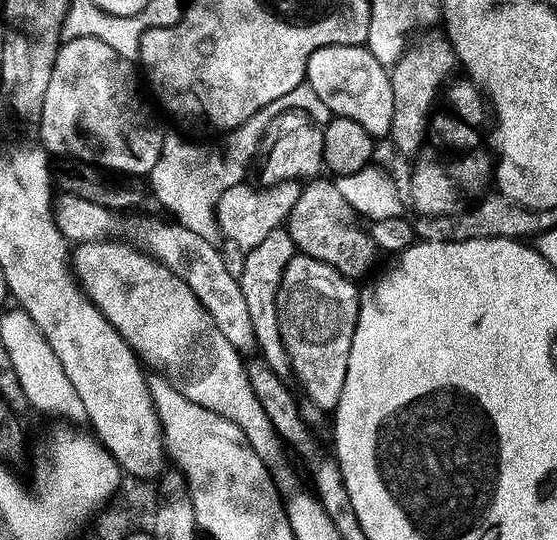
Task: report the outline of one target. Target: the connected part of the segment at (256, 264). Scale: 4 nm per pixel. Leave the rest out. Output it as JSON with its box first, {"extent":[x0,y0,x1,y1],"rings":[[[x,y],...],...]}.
{"extent":[239,226,298,377],"rings":[[[280,226],[269,233],[266,238],[246,250],[239,270],[239,282],[243,289],[243,301],[247,301],[247,311],[251,313],[251,325],[255,329],[257,348],[263,361],[275,372],[276,375],[285,377],[290,374],[289,354],[283,345],[283,337],[279,329],[279,313],[277,312],[277,294],[279,285],[283,281],[283,269],[287,269],[287,261],[298,254],[297,246],[288,230]]]}

